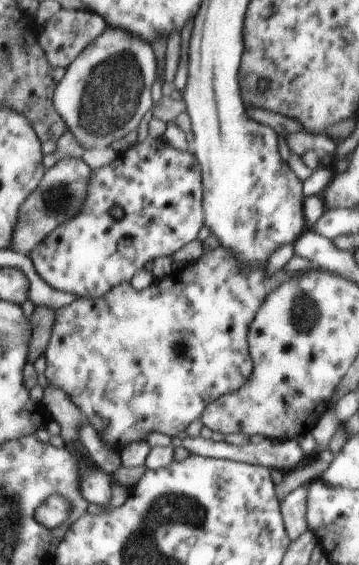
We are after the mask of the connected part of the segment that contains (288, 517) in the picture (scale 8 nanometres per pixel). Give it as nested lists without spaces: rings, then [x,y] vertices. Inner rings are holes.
[[[303,485],[293,489],[278,503],[281,505],[281,517],[290,541],[297,539],[303,531],[307,530],[305,501],[307,501],[307,489]]]

